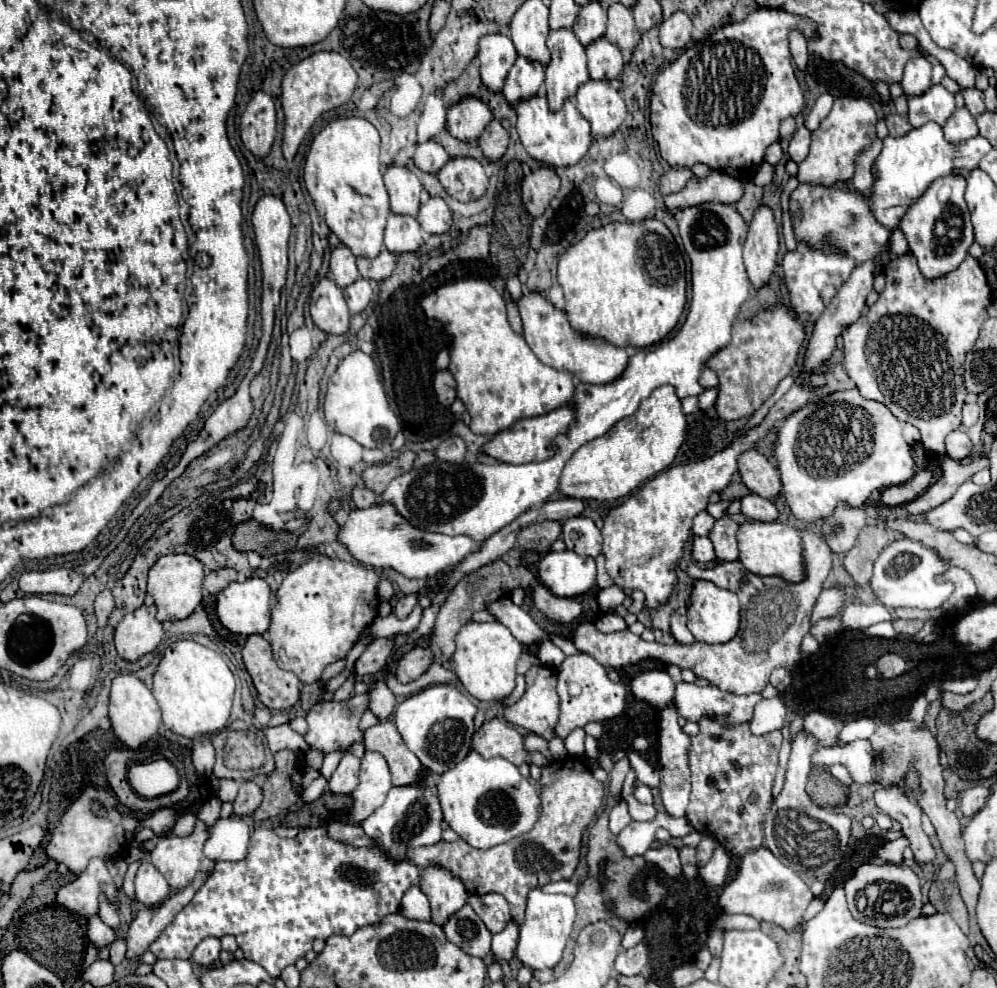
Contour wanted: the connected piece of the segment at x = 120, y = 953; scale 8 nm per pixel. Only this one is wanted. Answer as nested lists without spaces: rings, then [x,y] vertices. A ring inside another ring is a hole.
[[[116,938],[110,946],[110,962],[112,964],[120,964],[126,958],[126,940],[124,938]]]

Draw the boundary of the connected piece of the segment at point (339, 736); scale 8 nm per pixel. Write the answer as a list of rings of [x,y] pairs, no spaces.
[[[366,694],[360,696],[352,696],[350,700],[344,702],[336,702],[336,700],[320,700],[318,704],[314,704],[306,716],[308,720],[308,732],[306,732],[306,742],[310,748],[322,750],[324,754],[334,752],[334,750],[342,750],[346,746],[350,746],[352,742],[358,742],[364,738],[364,732],[358,730],[358,722],[362,718],[362,714],[368,708],[368,698]]]

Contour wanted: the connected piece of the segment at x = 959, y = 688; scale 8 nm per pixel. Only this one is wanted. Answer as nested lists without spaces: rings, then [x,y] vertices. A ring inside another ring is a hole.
[[[969,677],[964,679],[947,679],[941,682],[941,689],[957,694],[968,694],[976,688],[977,684],[977,677]]]

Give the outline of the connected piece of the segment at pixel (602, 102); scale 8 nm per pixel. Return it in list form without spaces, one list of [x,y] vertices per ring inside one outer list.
[[[588,80],[576,92],[578,112],[592,124],[592,136],[610,136],[626,118],[626,104],[608,80]]]

